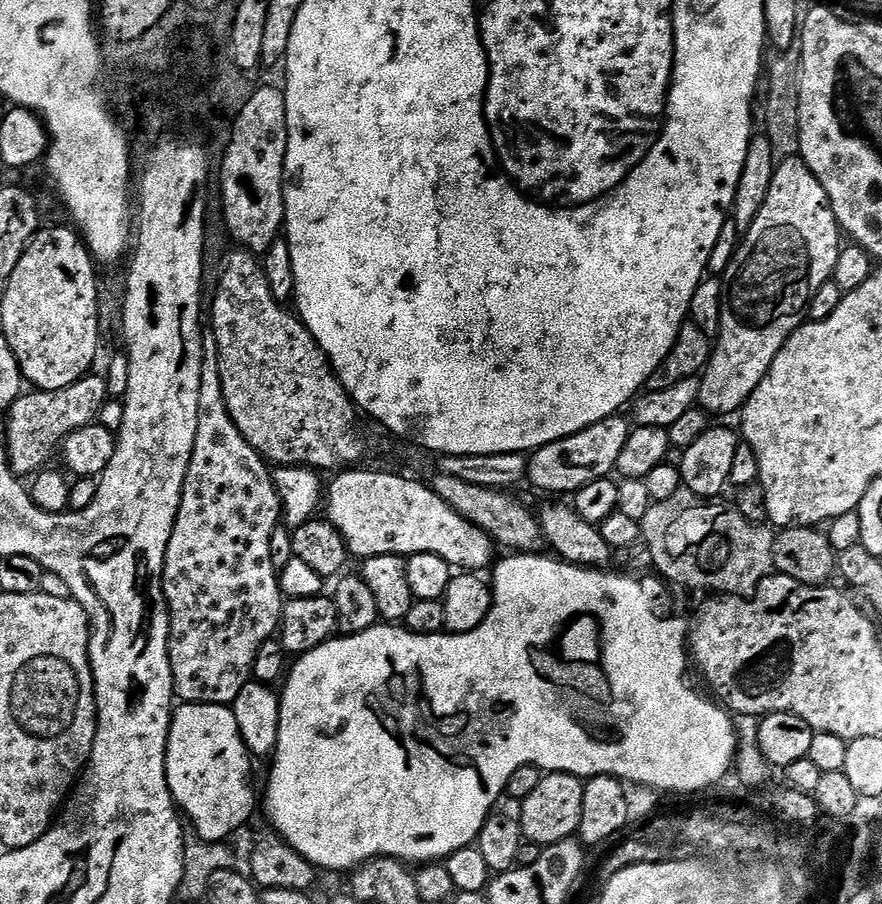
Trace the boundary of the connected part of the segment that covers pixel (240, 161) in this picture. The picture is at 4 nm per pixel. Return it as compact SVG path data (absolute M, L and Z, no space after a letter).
M257 87L232 124L232 140L222 152L224 165L220 168L220 196L224 199L224 224L241 249L253 254L267 252L281 235L284 226L284 163L288 149L286 98L279 87Z

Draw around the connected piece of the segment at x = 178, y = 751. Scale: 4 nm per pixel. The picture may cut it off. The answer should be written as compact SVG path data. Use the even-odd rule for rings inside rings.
M181 703L175 709L172 728L168 731L168 754L164 758L168 788L177 809L196 828L196 835L201 839L227 841L227 836L234 835L251 818L256 804L248 781L251 762L231 707Z

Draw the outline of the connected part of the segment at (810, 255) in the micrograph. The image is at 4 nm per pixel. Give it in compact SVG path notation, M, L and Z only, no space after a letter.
M797 155L777 163L776 173L770 182L770 194L766 194L766 202L762 210L758 210L758 218L754 218L748 231L743 233L742 239L737 243L736 253L732 255L722 277L720 332L714 339L708 365L700 376L698 404L704 412L713 417L728 416L731 412L739 413L750 394L758 390L758 382L766 378L774 358L778 358L788 337L800 327L801 313L814 298L818 286L832 279L834 262L838 262L842 247L840 236L842 237L842 229L836 223L832 209L828 207L826 190L822 190L822 182L814 178L806 162Z

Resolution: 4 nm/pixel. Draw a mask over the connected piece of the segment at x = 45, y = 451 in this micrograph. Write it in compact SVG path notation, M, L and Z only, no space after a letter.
M89 374L66 386L62 390L42 392L25 391L23 396L8 409L8 463L13 472L21 478L39 473L49 463L52 455L61 451L64 439L79 428L95 425L100 418L102 406L110 399L108 381L103 375Z

